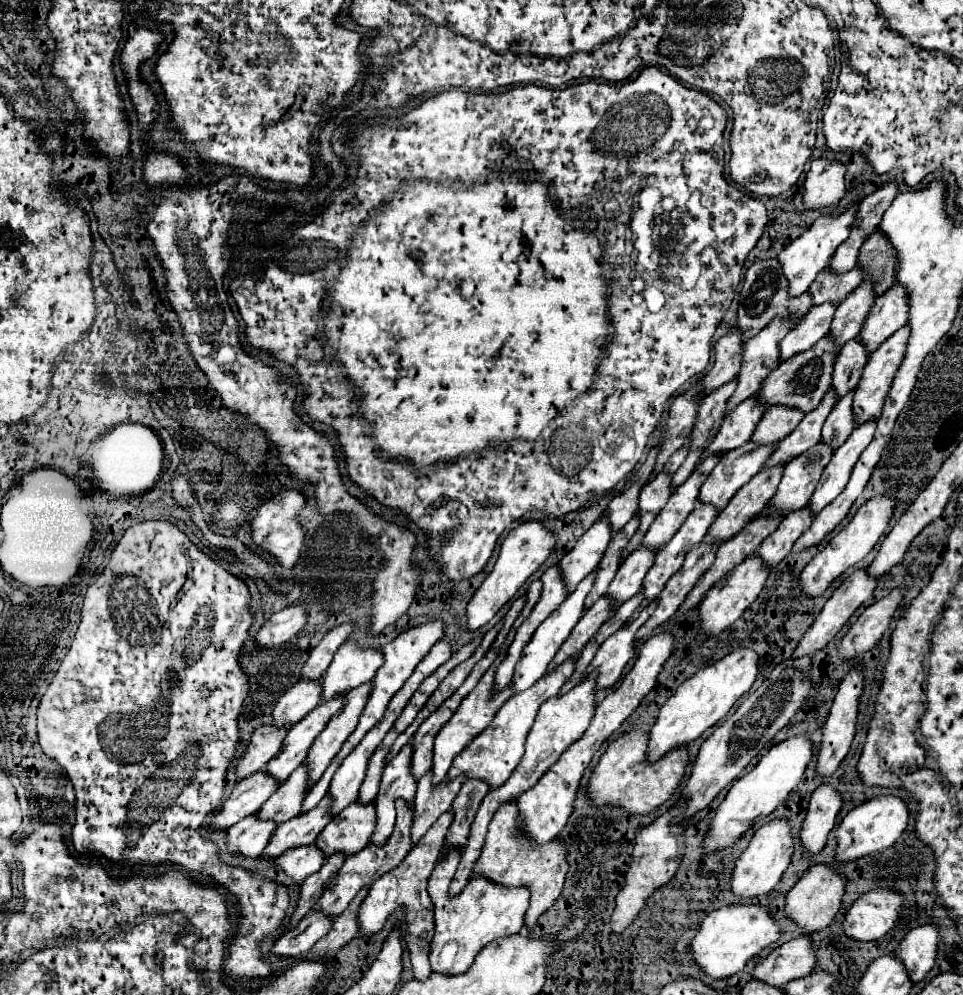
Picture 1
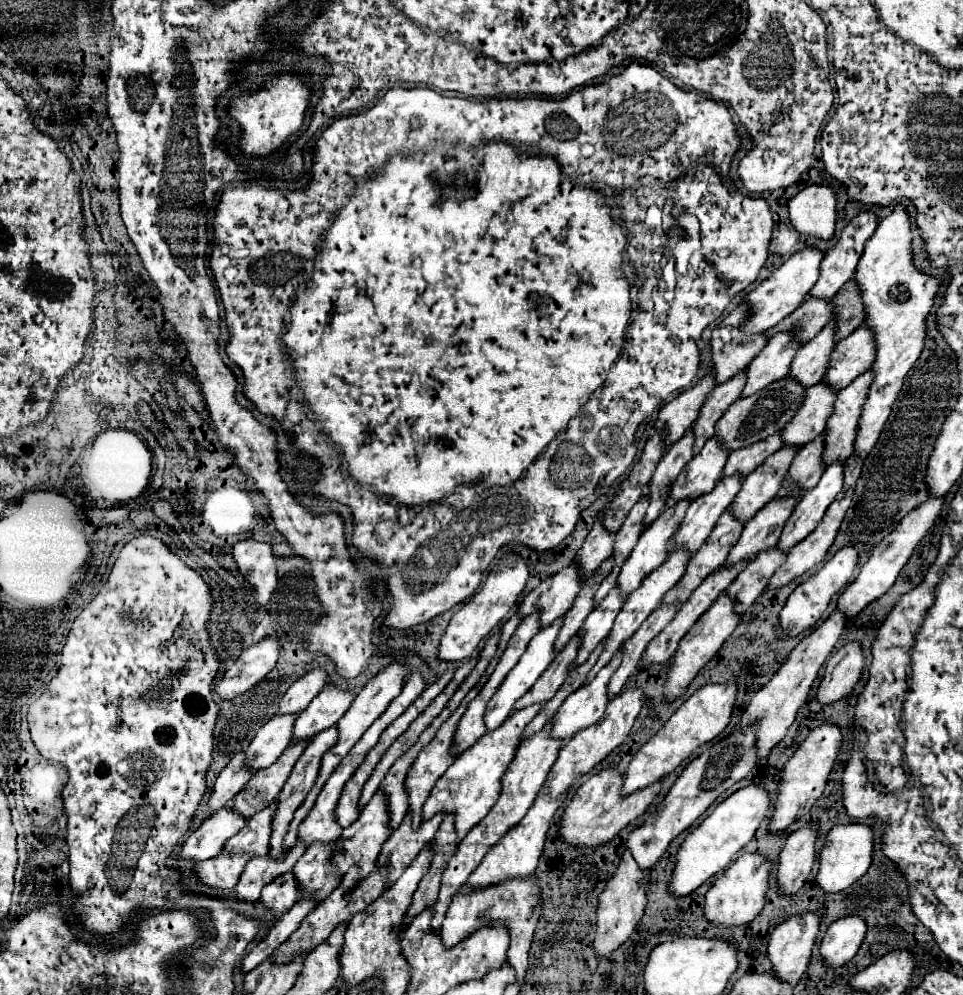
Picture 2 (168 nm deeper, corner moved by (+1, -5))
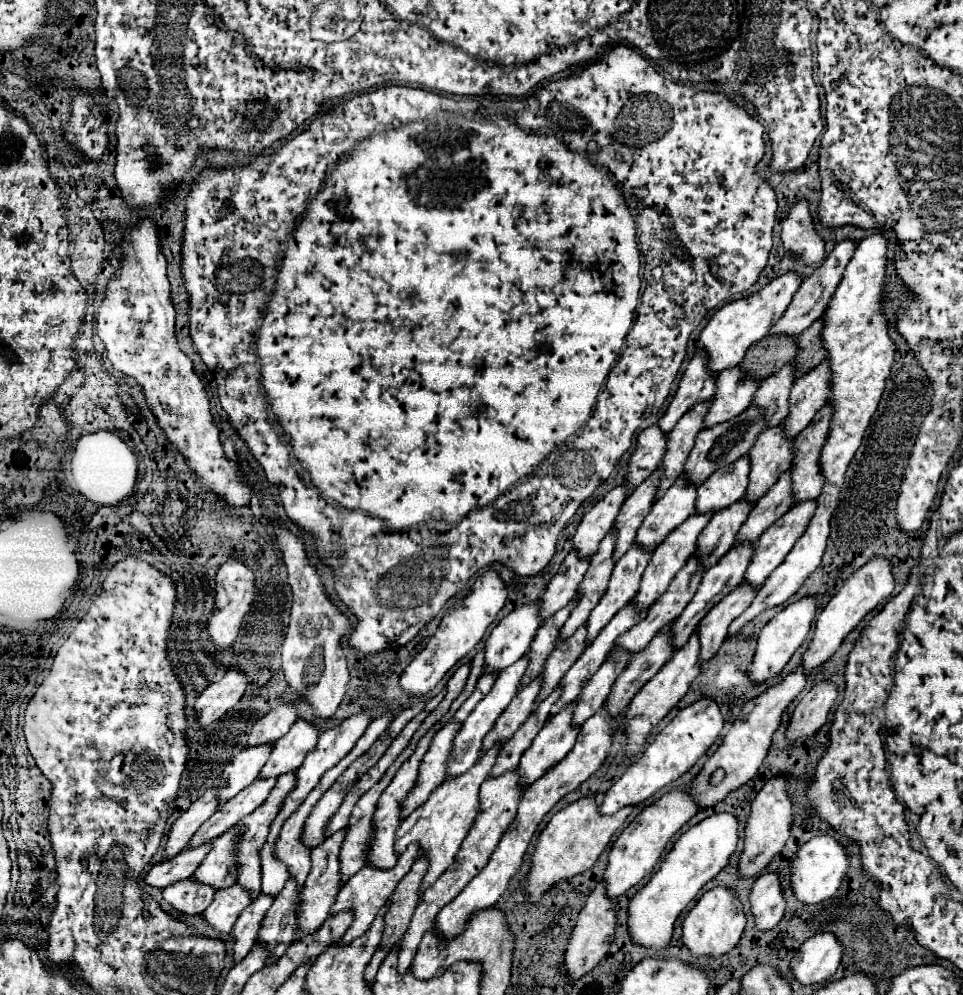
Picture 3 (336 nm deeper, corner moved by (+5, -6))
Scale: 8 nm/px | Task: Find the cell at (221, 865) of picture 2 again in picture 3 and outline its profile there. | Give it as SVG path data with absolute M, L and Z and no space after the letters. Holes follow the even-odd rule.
M194 878L174 882L174 884L166 886L164 892L162 892L164 900L170 906L174 906L178 912L184 912L184 914L190 914L190 916L202 914L210 906L214 894L216 894L214 886L198 882Z

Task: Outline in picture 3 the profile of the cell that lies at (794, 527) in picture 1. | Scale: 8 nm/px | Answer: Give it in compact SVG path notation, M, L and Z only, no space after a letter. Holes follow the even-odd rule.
M740 584L728 596L724 596L700 622L700 658L702 662L710 660L712 654L720 648L722 640L728 636L728 626L738 618L754 600L758 588L752 584Z

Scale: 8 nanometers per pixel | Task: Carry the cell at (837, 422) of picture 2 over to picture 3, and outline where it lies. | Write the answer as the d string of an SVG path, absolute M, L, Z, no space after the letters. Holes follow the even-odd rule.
M822 406L814 420L796 436L796 458L792 462L792 486L794 486L794 500L810 500L818 498L824 486L824 474L820 468L822 448L828 440L830 420L832 420L832 406Z

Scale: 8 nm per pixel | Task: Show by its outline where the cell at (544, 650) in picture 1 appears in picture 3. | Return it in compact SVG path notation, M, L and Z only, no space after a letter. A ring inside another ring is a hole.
M522 656L516 664L504 668L496 682L494 682L494 688L476 704L476 708L472 710L472 714L468 716L468 720L464 720L464 728L460 728L460 732L456 734L456 744L454 744L454 756L452 756L452 762L448 764L448 776L446 778L454 778L458 774L464 774L468 768L472 768L472 764L476 764L476 760L480 758L480 752L482 752L482 740L484 736L492 730L494 722L498 720L498 716L504 712L504 708L512 702L512 698L518 694L520 690L520 682L522 682L522 676L526 672L530 664L530 656Z

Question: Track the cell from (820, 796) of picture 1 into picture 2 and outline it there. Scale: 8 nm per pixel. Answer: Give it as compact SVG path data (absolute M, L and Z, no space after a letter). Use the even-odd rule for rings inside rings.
M812 823L790 833L780 853L776 883L780 895L794 895L808 879L816 861L816 829Z

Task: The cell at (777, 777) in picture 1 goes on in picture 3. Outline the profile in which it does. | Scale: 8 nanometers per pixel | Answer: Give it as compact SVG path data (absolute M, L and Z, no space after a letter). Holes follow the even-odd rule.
M732 812L712 814L684 832L664 858L660 870L630 900L628 928L632 932L632 940L648 948L664 948L672 938L678 914L696 898L700 888L728 864L728 858L734 854L738 840L738 818Z

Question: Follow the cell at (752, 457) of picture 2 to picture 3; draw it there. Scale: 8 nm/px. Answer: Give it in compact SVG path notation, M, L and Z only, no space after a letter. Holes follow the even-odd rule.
M742 456L732 464L732 468L720 468L698 486L698 500L696 512L706 510L720 510L728 504L734 504L746 494L748 488L748 474L750 474L750 456Z

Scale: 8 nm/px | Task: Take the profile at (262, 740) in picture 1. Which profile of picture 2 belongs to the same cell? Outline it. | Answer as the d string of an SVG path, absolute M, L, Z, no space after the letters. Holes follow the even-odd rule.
M238 753L230 759L230 763L222 769L222 773L218 775L218 779L214 781L212 787L212 795L208 799L208 815L214 815L218 809L226 807L236 793L248 783L248 779L252 777L252 771L244 765L244 753Z

